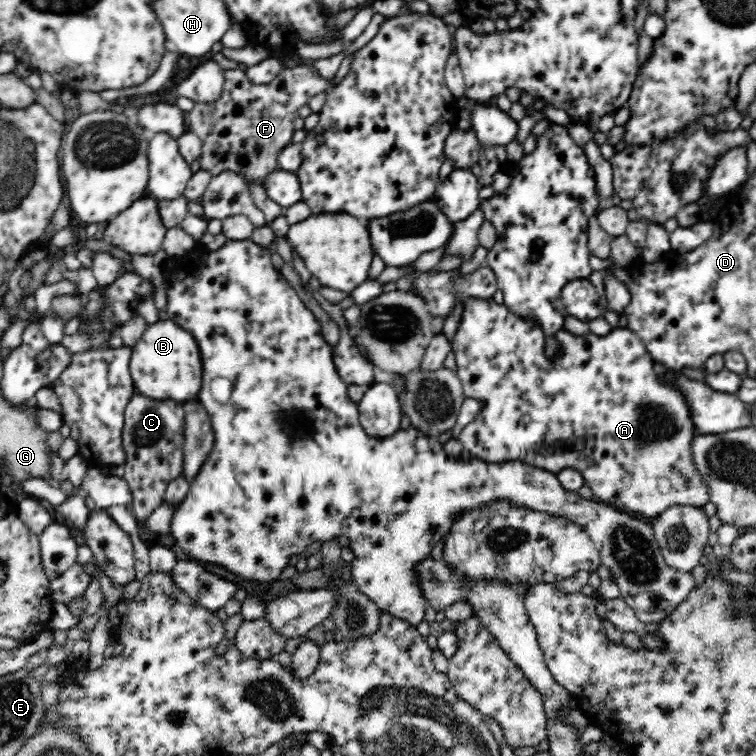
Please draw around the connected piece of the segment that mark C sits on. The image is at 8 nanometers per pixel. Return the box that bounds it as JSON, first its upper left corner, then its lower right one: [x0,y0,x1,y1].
[122,393,185,521]

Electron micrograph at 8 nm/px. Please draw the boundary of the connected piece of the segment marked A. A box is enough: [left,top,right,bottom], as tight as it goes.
[450,296,711,520]

